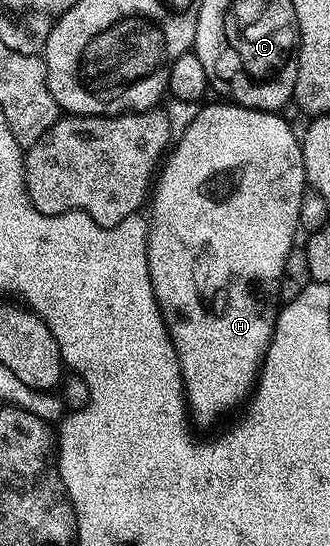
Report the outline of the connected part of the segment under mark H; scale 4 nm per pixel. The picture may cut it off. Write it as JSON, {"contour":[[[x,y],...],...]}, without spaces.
{"contour":[[[229,101],[217,102],[207,102],[205,105],[199,106],[196,119],[188,125],[185,132],[177,136],[172,150],[165,156],[164,162],[157,172],[156,182],[152,187],[154,208],[151,209],[150,215],[148,214],[150,228],[148,273],[158,307],[162,311],[162,320],[166,323],[174,351],[178,354],[178,364],[182,370],[182,389],[186,392],[186,405],[195,424],[197,424],[196,422],[214,423],[221,415],[228,414],[233,407],[240,406],[239,408],[241,408],[251,398],[262,360],[266,358],[270,339],[274,336],[276,318],[276,307],[273,307],[262,295],[274,295],[279,290],[279,279],[284,273],[285,258],[296,246],[294,234],[299,234],[300,231],[298,225],[300,197],[308,189],[299,136],[296,131],[294,135],[295,128],[284,122],[281,114],[272,111],[257,111],[251,107],[240,107]]]}

